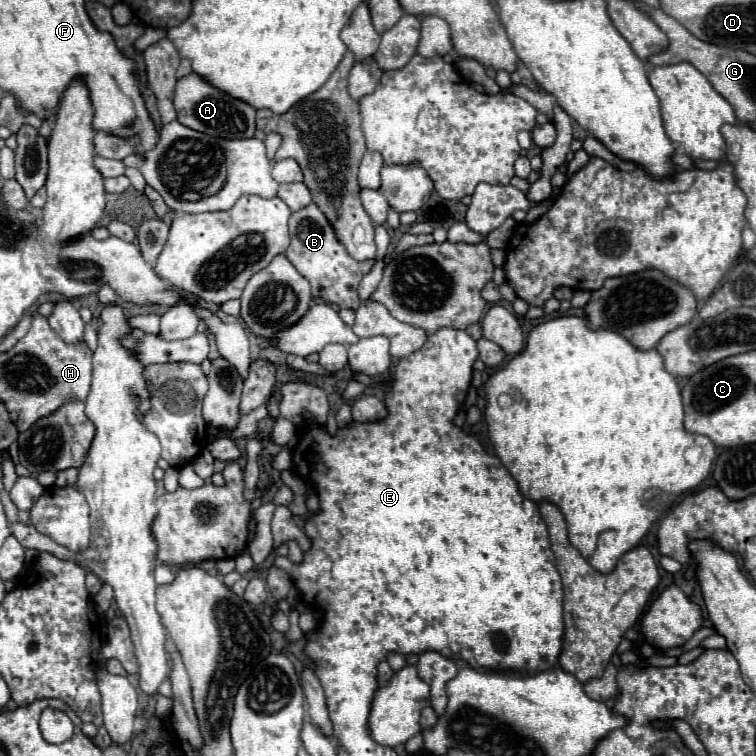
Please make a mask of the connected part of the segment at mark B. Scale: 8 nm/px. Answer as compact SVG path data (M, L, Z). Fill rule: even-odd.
M315 203L291 213L289 235L291 235L291 245L287 247L285 255L289 257L289 261L293 261L293 265L297 265L297 271L311 283L313 297L337 307L357 311L361 303L357 297L359 281L373 269L375 261L373 259L355 261L353 257L349 257L333 225L327 221L325 213Z

